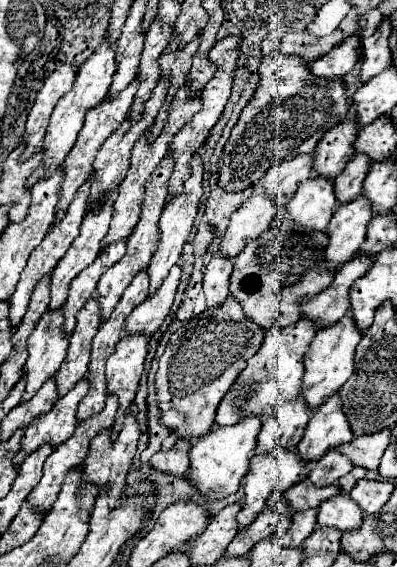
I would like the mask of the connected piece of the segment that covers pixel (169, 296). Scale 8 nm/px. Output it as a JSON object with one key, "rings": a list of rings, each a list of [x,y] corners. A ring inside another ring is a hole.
{"rings":[[[175,265],[171,269],[171,273],[167,275],[167,279],[163,281],[163,285],[157,289],[155,297],[145,299],[125,321],[123,333],[125,335],[145,335],[151,337],[165,321],[165,317],[171,311],[173,299],[175,299],[175,291],[179,285],[179,277],[181,277],[181,267]]]}

